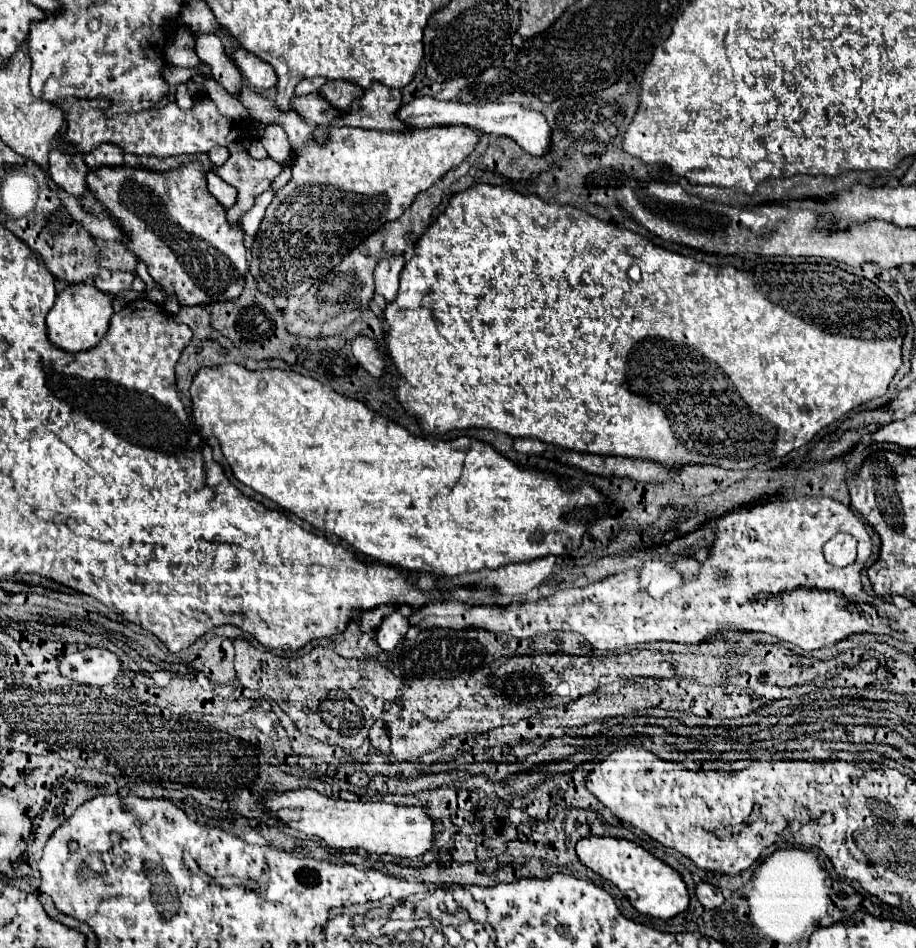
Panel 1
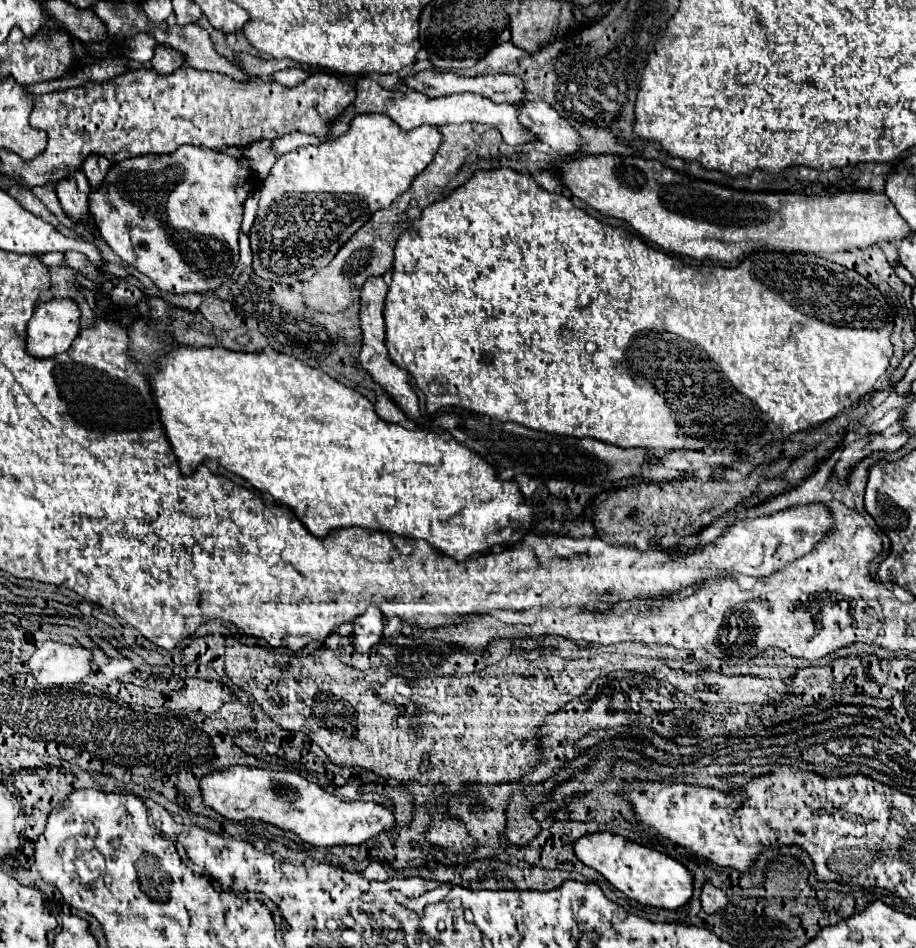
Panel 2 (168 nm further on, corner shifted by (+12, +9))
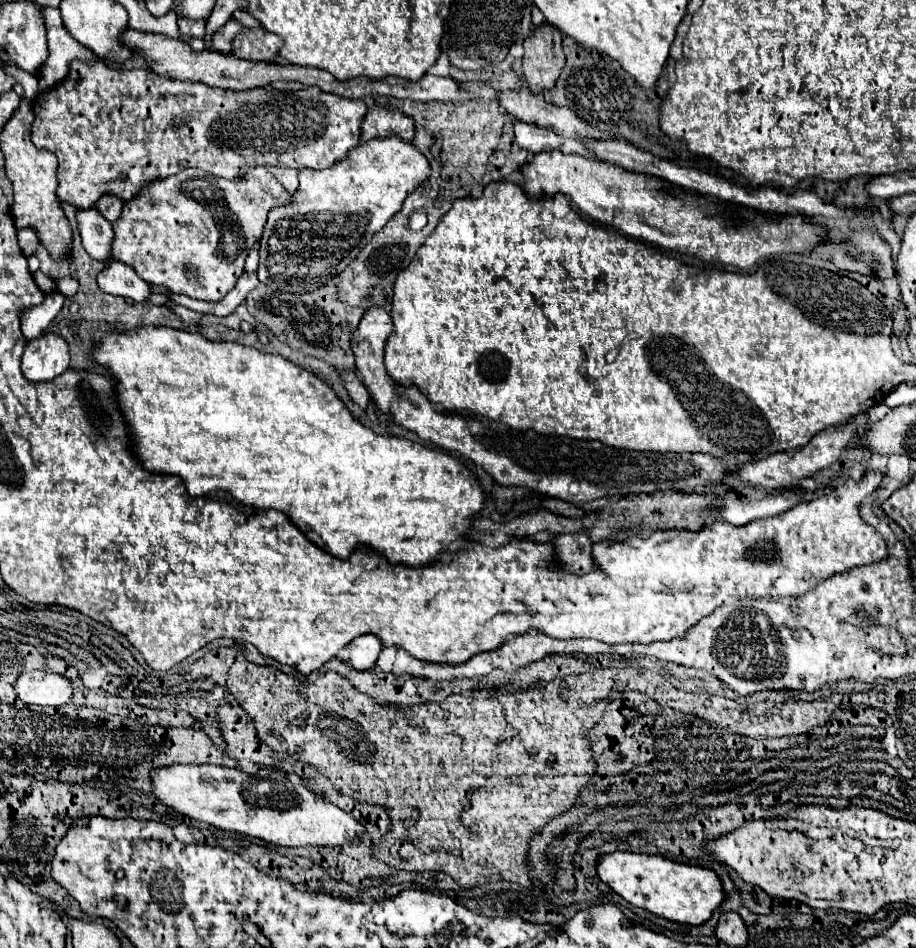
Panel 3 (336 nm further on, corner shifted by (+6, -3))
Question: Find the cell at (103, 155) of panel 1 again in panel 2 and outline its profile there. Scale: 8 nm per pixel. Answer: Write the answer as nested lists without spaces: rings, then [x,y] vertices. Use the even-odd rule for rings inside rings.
[[[88,157],[84,165],[84,175],[88,177],[88,183],[92,189],[100,189],[104,183],[106,173],[110,171],[110,161],[106,157]]]

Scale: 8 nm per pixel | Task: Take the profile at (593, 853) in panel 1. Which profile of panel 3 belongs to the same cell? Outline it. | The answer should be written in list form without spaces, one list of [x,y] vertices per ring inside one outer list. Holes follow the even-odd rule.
[[[630,851],[606,853],[600,855],[598,875],[628,903],[676,923],[702,925],[704,921],[710,919],[712,911],[724,899],[722,883],[714,871],[694,865],[674,863],[662,855],[644,855]]]

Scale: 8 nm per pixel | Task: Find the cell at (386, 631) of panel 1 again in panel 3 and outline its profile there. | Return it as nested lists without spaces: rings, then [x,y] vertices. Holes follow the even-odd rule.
[[[368,633],[364,637],[356,637],[350,645],[350,661],[348,663],[358,671],[366,671],[366,669],[374,667],[380,651],[382,651],[380,639],[372,637],[372,633]]]

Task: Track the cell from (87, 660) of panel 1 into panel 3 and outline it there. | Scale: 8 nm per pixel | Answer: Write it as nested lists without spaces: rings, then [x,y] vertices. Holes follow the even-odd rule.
[[[52,671],[22,673],[14,687],[26,705],[60,707],[72,701],[72,679]]]

